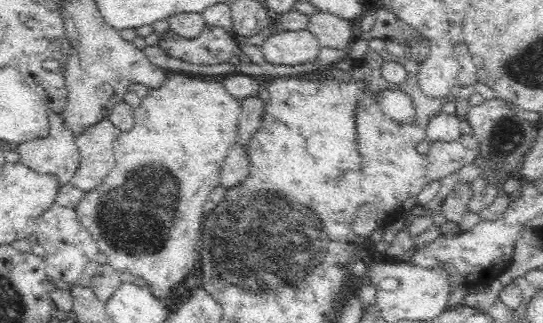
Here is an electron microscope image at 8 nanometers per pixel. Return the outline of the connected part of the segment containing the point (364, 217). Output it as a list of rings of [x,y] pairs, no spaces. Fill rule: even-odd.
[[[388,40],[378,52],[365,49],[362,56],[357,60],[352,71],[345,72],[339,70],[335,65],[321,66],[317,71],[303,74],[302,77],[321,77],[325,79],[363,78],[365,89],[358,95],[354,109],[356,124],[356,140],[359,155],[365,159],[367,169],[360,180],[360,187],[363,202],[354,215],[355,221],[352,223],[352,230],[356,236],[367,237],[371,235],[378,224],[394,221],[400,215],[401,209],[409,211],[414,205],[417,195],[426,184],[431,181],[441,180],[451,173],[458,172],[459,169],[476,161],[480,154],[478,141],[469,134],[463,134],[456,140],[439,140],[429,142],[429,152],[426,155],[419,154],[415,149],[417,143],[425,141],[426,129],[431,121],[431,117],[441,112],[441,107],[446,103],[446,97],[432,99],[427,97],[418,86],[416,78],[419,63],[409,59],[409,54],[403,44]],[[385,61],[395,61],[403,65],[408,71],[406,80],[403,83],[392,84],[381,76],[381,67]],[[383,90],[399,90],[409,94],[415,106],[416,121],[414,125],[401,124],[395,122],[391,117],[387,117],[380,108],[379,100]]]

